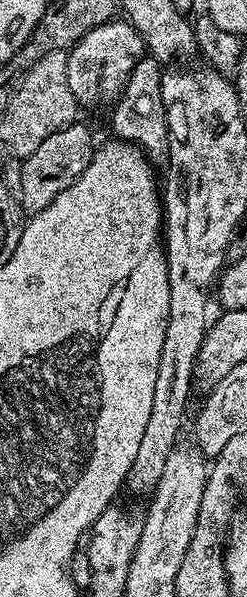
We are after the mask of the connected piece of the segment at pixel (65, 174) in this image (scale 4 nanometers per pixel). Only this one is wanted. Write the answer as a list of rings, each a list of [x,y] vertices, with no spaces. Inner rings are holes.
[[[72,123],[57,130],[33,155],[22,158],[21,161],[21,203],[24,214],[30,215],[45,211],[61,191],[68,189],[79,176],[89,167],[93,144],[91,145],[91,133],[80,123]]]

